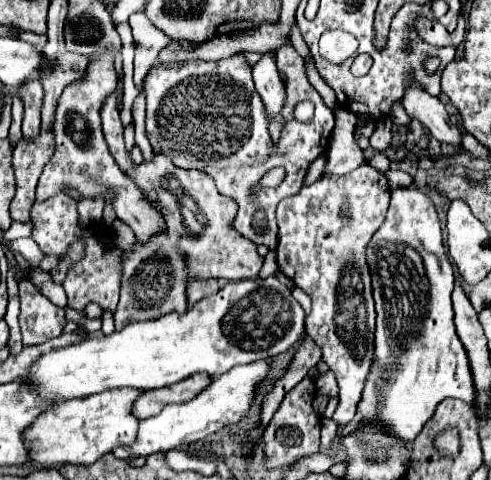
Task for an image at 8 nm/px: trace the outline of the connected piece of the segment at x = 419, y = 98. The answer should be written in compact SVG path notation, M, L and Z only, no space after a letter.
M415 78L405 86L403 96L405 112L411 120L419 120L435 138L453 146L461 146L461 130L451 124L449 114L437 96L431 96Z

